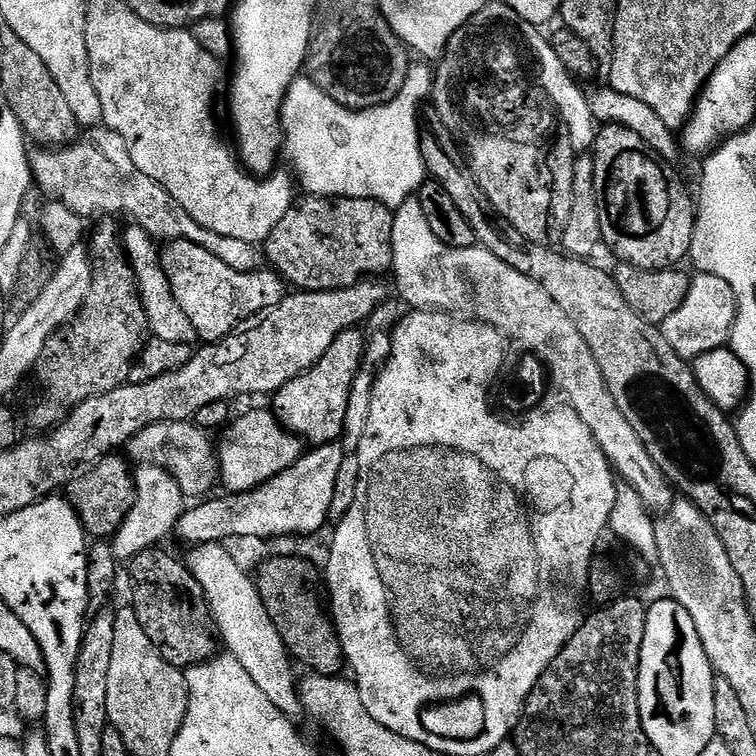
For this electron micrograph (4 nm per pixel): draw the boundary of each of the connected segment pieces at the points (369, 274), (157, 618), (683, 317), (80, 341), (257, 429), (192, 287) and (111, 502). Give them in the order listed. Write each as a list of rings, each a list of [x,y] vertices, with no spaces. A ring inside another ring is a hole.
[[[311,194],[303,198],[286,210],[282,222],[274,226],[270,238],[262,245],[267,263],[293,289],[333,292],[369,278],[383,277],[383,272],[391,273],[393,209],[377,200]]]
[[[160,546],[147,548],[131,561],[130,604],[138,614],[138,622],[142,622],[142,630],[146,630],[150,642],[162,654],[164,661],[187,670],[213,659],[221,651],[222,641],[202,586],[198,586],[183,559],[175,560],[162,549]]]
[[[702,272],[689,279],[684,301],[676,307],[674,314],[670,314],[670,318],[666,318],[662,331],[666,342],[670,342],[672,349],[691,362],[697,356],[715,348],[725,347],[729,343],[735,317],[736,299],[730,286],[726,286],[722,278]]]
[[[104,218],[100,222],[93,232],[91,229],[90,239],[86,244],[88,259],[92,261],[92,281],[84,305],[71,322],[49,338],[34,369],[34,380],[36,376],[41,392],[40,397],[28,408],[28,424],[33,428],[31,431],[36,434],[44,434],[57,428],[82,402],[129,383],[131,376],[128,375],[131,374],[132,367],[137,367],[137,361],[150,339],[146,310],[140,301],[134,270],[124,251],[121,225],[116,225],[119,223],[112,218]]]
[[[271,411],[248,412],[241,420],[233,419],[227,429],[228,437],[218,444],[220,462],[219,479],[225,484],[229,493],[253,492],[270,478],[282,474],[294,466],[302,455],[300,437],[287,432]]]
[[[189,240],[167,241],[159,251],[161,268],[173,288],[173,296],[201,341],[226,339],[245,322],[269,312],[285,298],[285,281],[275,271],[239,272],[234,270],[234,266],[226,266],[222,258],[210,254],[210,250]]]
[[[120,454],[105,456],[68,485],[66,499],[78,514],[89,537],[115,537],[136,501],[136,477],[133,465]]]

